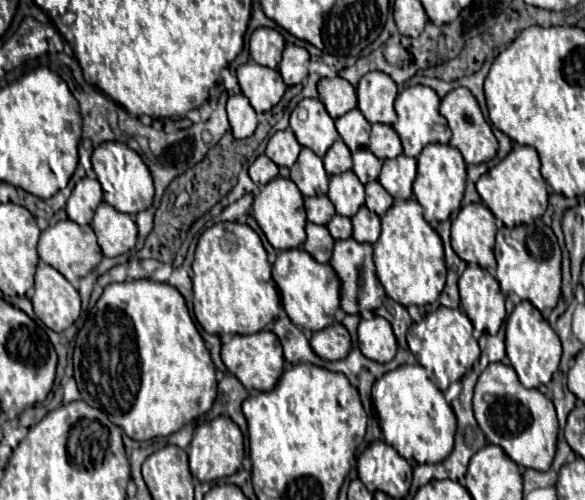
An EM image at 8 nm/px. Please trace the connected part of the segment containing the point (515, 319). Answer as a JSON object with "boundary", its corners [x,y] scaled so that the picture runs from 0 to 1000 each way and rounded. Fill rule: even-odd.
{"boundary":[[[887,604],[867,636],[867,712],[897,776],[921,776],[942,760],[959,720],[959,684],[949,660],[935,648],[918,616],[904,604]]]}

